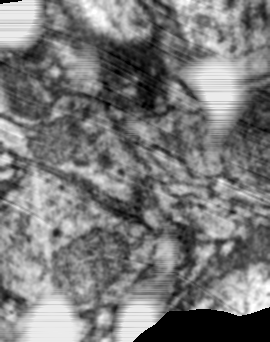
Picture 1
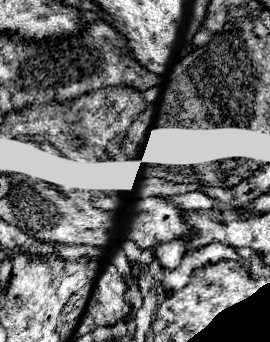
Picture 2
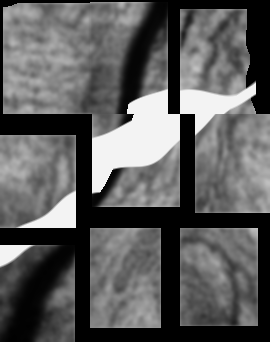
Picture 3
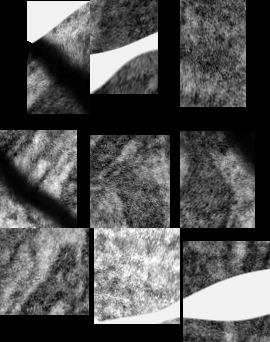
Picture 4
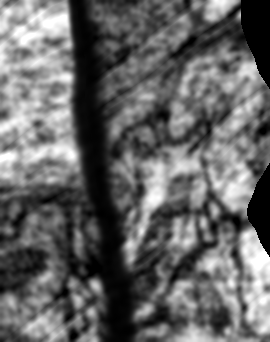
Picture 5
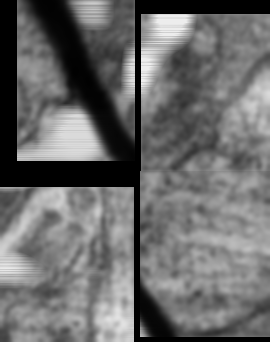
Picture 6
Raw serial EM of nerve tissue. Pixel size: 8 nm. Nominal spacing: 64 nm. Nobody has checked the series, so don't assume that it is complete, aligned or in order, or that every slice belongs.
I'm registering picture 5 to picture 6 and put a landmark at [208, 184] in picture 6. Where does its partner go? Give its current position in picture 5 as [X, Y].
[62, 45]

